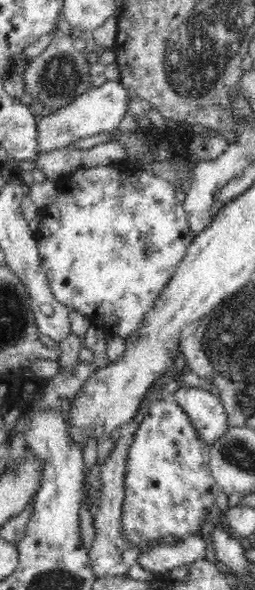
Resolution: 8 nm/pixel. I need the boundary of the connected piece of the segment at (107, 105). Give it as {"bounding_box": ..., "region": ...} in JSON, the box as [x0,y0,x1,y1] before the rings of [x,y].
{"bounding_box":[37,80,129,153],"region":[[[121,80],[106,81],[99,87],[91,86],[87,91],[77,97],[73,103],[55,112],[48,112],[41,116],[37,125],[39,153],[63,149],[70,143],[81,138],[89,138],[100,133],[113,132],[117,130],[123,117],[129,111],[129,92],[123,86]]]}

